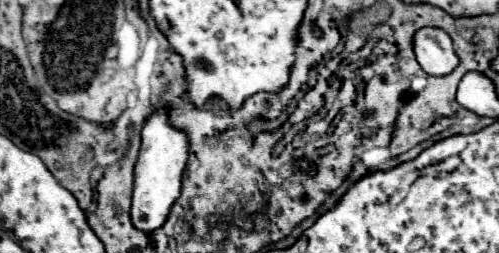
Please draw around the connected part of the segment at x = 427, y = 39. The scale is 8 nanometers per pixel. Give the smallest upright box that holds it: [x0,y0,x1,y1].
[415,28,459,76]

